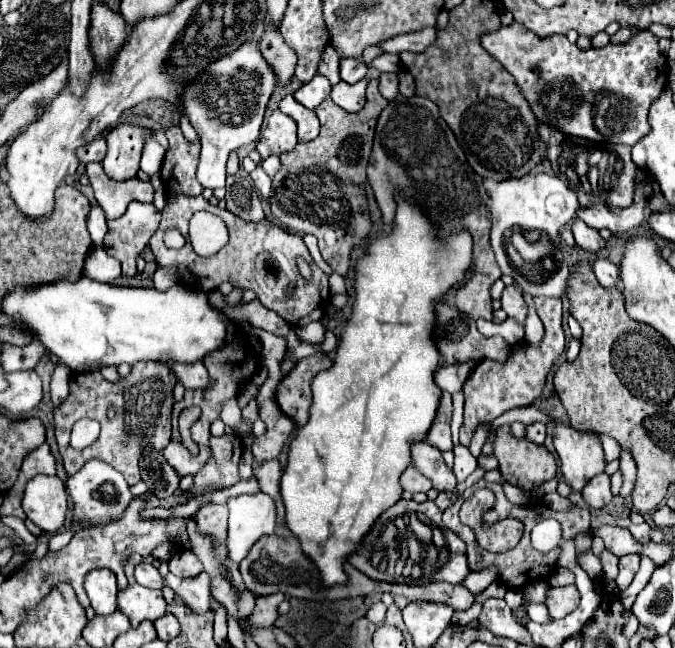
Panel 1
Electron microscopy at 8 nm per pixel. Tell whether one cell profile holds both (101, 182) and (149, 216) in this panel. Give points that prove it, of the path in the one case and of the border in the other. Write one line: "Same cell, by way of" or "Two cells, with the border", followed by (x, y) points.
Two cells, with the border (107, 218), (116, 219), (117, 217), (121, 217), (121, 215), (124, 215), (131, 201), (142, 201), (148, 204), (154, 204)

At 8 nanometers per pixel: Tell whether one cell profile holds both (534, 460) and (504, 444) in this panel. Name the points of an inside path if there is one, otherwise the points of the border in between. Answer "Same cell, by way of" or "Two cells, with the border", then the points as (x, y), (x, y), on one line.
Same cell, by way of (518, 457)

